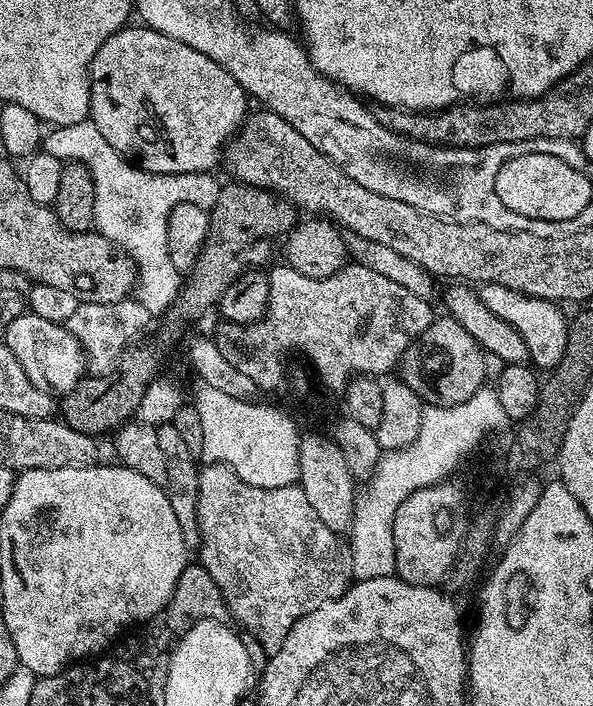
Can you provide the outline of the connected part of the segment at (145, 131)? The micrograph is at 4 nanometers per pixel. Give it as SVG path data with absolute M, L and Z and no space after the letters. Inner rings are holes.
M125 26L106 38L92 60L91 123L106 134L117 150L147 172L212 172L219 160L221 163L222 149L249 119L249 94L213 57L147 26L132 27Z

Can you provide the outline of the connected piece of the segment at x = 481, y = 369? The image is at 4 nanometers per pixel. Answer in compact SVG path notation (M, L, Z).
M441 315L442 318L433 319L432 325L419 336L414 343L404 352L402 357L402 379L405 384L410 385L421 398L429 405L452 405L466 403L471 395L479 388L485 387L484 375L488 372L486 353L470 333L461 326L453 316Z

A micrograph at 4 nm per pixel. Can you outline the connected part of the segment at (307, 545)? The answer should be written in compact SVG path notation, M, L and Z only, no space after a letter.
M209 463L207 466L200 468L199 515L200 534L202 537L202 547L199 549L201 552L200 556L198 556L199 563L204 565L204 568L210 574L210 578L214 578L214 582L220 585L220 593L224 596L225 605L229 609L232 607L233 614L256 635L256 640L265 648L265 653L271 654L280 649L286 634L290 630L290 626L294 626L294 622L298 622L298 618L310 614L310 610L318 610L318 606L322 606L322 602L330 602L334 598L338 598L353 583L351 547L346 543L345 537L341 533L334 531L330 526L326 526L322 522L322 518L318 516L317 511L311 506L303 489L296 484L282 486L281 488L255 488L247 484L227 464Z

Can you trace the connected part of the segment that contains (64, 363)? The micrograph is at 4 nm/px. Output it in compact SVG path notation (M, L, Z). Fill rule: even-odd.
M27 312L16 318L7 328L4 342L32 379L40 379L53 393L67 395L87 373L88 359L80 340L65 325L50 322L36 313Z

